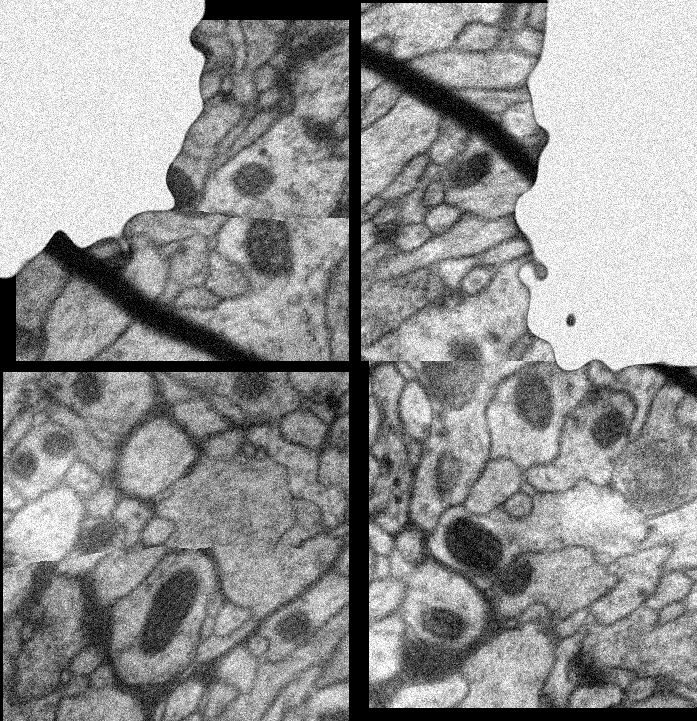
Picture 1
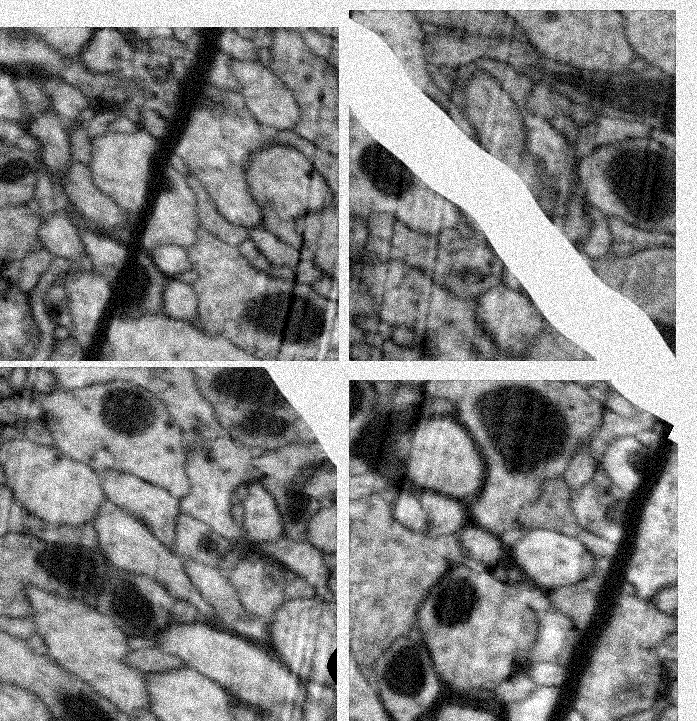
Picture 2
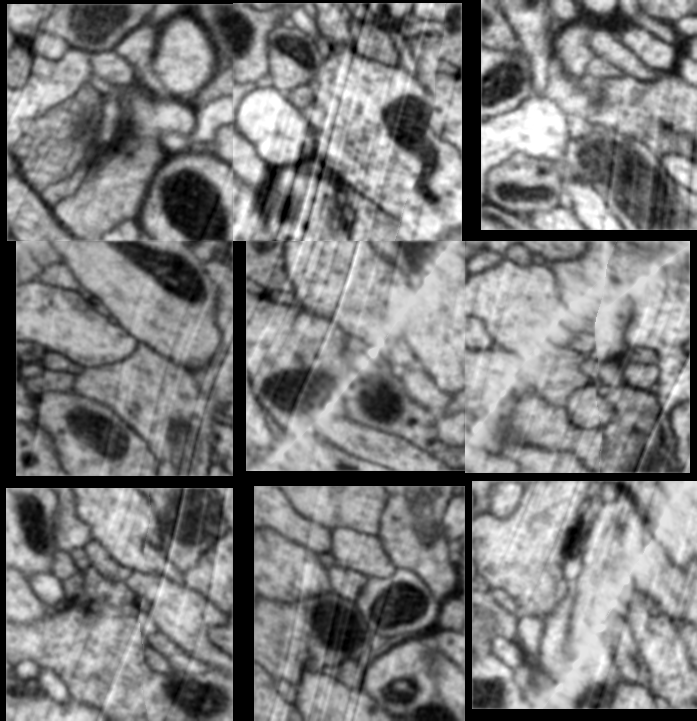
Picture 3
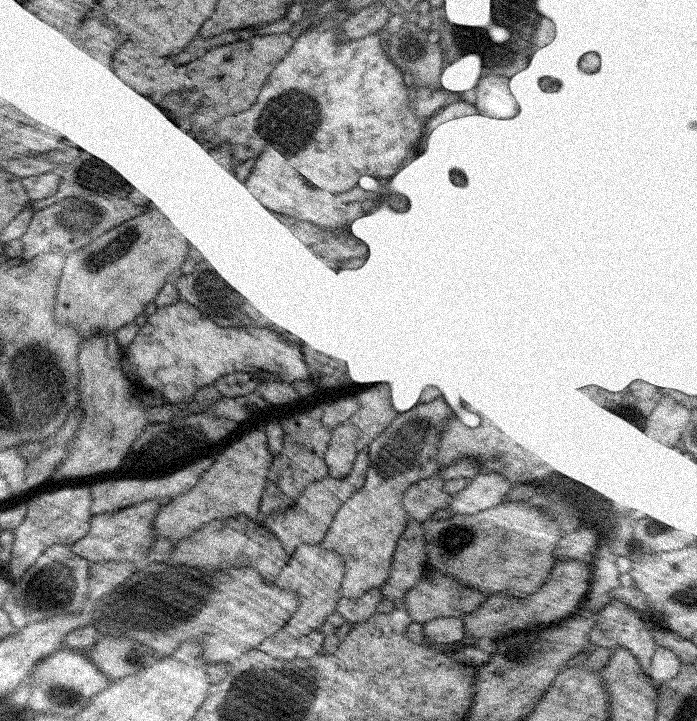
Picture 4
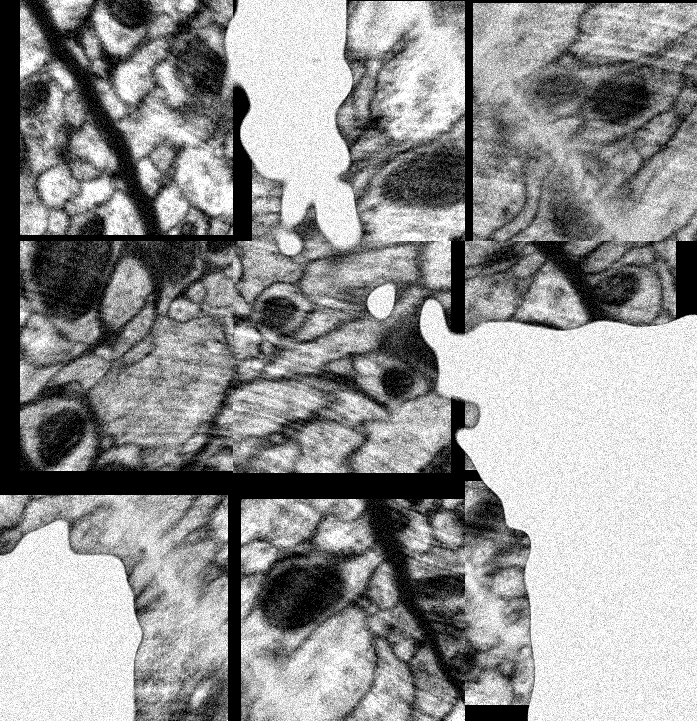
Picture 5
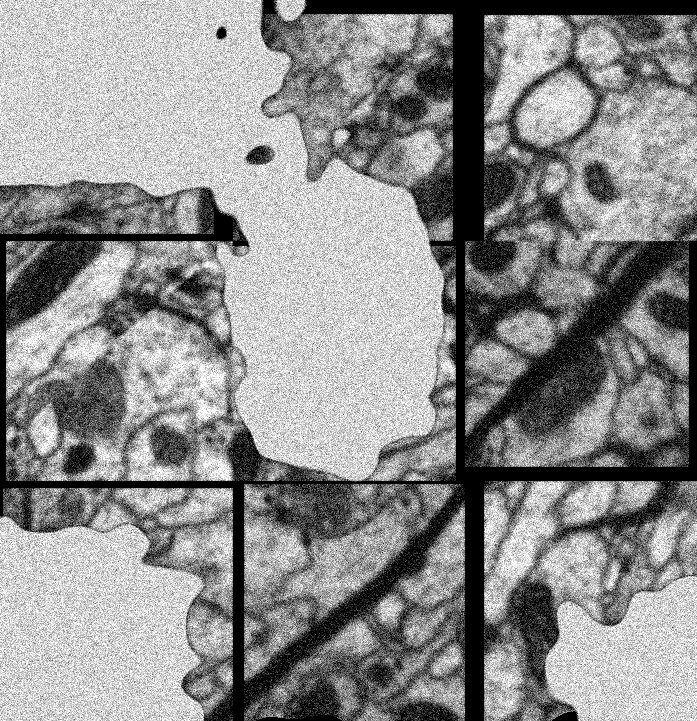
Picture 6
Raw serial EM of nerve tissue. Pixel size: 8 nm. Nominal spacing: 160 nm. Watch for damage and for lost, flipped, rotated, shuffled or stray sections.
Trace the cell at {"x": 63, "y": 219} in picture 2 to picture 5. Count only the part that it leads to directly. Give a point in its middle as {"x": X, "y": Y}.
{"x": 384, "y": 588}

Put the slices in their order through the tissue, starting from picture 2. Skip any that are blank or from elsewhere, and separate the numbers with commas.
2, 5, 4, 3, 1, 6

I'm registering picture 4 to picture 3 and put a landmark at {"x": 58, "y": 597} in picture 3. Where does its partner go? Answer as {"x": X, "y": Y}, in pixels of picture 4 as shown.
{"x": 408, "y": 649}

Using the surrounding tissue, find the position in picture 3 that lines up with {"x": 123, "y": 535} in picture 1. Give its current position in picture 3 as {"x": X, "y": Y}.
{"x": 225, "y": 142}

